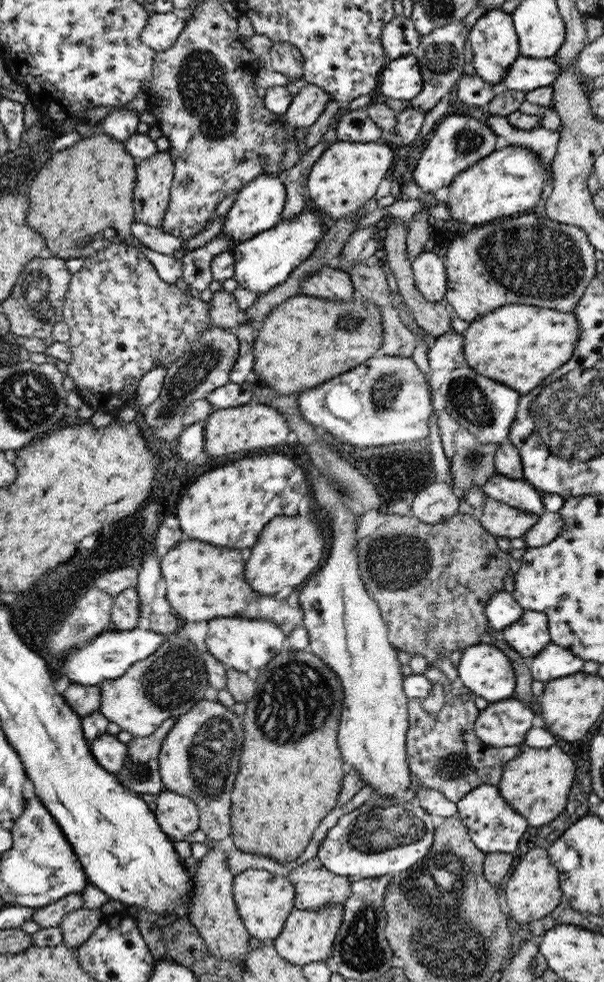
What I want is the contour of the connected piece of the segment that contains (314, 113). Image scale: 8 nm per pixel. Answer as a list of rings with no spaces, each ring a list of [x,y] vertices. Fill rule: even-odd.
[[[302,84],[302,90],[293,96],[291,106],[285,112],[285,121],[294,128],[309,128],[316,123],[333,100],[326,89],[316,84]]]

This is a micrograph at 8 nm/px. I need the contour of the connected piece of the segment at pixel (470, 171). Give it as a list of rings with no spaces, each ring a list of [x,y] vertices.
[[[504,148],[485,156],[454,178],[449,186],[447,208],[455,223],[486,225],[503,217],[531,212],[541,198],[546,181],[547,169],[532,150]]]

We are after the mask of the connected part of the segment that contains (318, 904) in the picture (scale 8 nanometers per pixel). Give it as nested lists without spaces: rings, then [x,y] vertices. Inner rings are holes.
[[[310,858],[291,871],[289,879],[295,885],[296,909],[322,909],[332,903],[342,903],[351,896],[351,882],[328,869],[318,858]]]

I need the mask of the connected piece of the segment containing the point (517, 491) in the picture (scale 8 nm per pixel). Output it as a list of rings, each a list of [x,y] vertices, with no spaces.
[[[492,473],[492,477],[482,485],[482,490],[487,498],[528,513],[540,516],[545,512],[543,494],[523,478],[514,480],[500,473]]]

